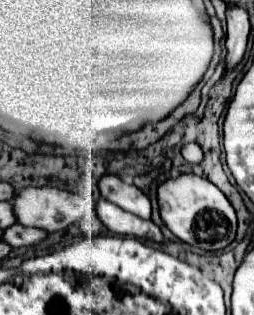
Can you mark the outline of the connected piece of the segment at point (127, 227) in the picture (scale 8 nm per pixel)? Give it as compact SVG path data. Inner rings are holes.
M103 198L97 200L97 216L107 226L107 230L111 230L113 234L135 236L135 238L145 238L145 240L153 240L153 242L163 240L161 230L151 220L143 220L135 214L129 214Z

